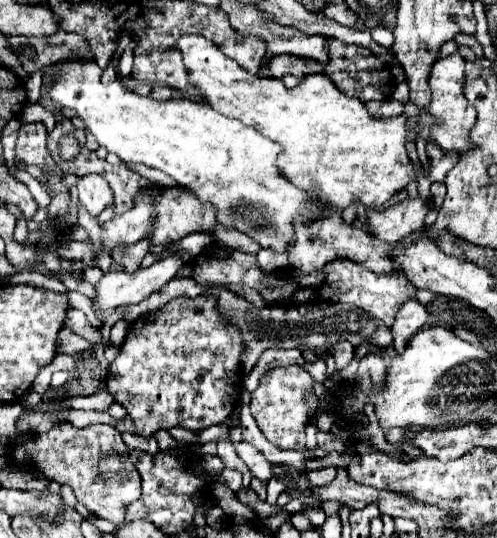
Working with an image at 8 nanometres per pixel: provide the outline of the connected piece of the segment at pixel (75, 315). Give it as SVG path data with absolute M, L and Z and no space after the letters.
M69 308L66 315L65 326L78 335L84 335L88 341L98 341L102 337L100 331L94 329L81 310Z

